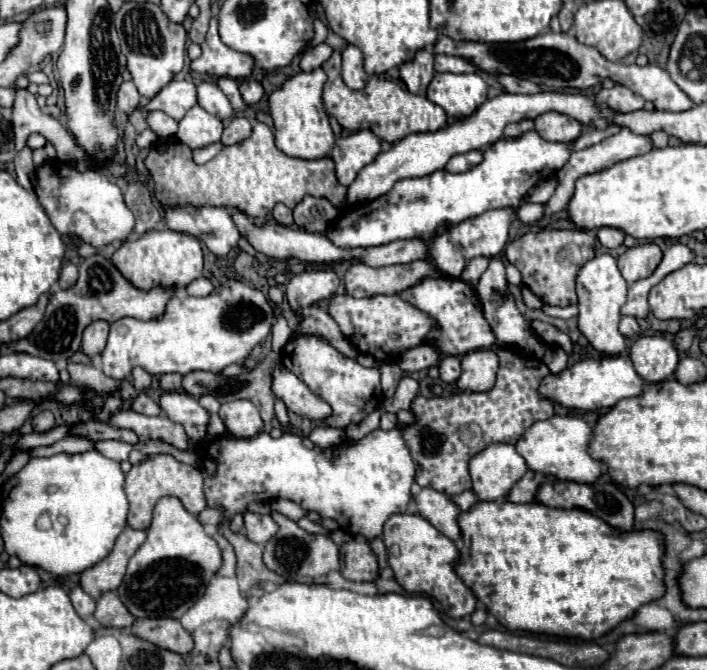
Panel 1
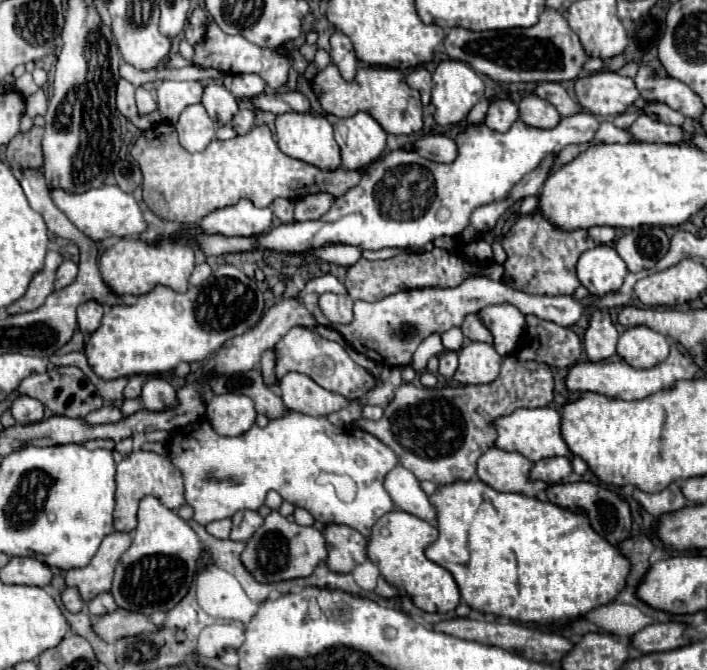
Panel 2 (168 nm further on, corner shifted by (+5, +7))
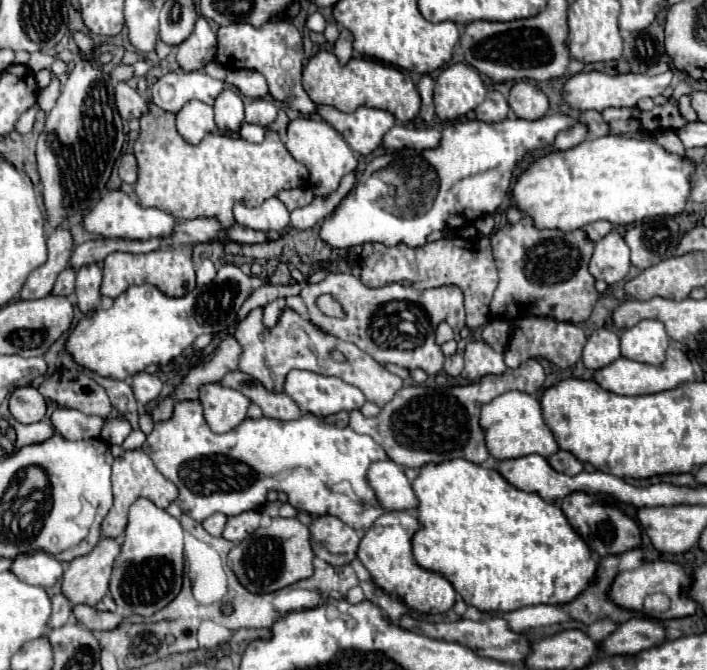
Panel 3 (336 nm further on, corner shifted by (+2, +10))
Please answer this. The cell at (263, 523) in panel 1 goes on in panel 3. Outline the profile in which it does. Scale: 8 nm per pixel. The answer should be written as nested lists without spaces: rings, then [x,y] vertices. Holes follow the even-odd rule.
[[[246,511],[246,513],[234,515],[226,521],[222,537],[228,541],[242,541],[250,533],[254,533],[254,529],[258,529],[258,525],[260,525],[260,513],[258,511]]]

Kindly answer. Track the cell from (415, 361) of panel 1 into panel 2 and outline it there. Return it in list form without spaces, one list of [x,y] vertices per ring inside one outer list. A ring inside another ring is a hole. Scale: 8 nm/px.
[[[451,328],[447,332],[441,334],[441,342],[447,350],[453,350],[457,352],[461,346],[463,346],[463,334],[461,334],[461,328]]]

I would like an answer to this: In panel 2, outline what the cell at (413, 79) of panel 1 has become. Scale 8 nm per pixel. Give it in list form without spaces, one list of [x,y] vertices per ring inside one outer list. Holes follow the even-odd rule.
[[[415,66],[409,74],[407,74],[407,84],[415,90],[419,90],[421,94],[421,102],[427,106],[431,100],[431,74],[425,66]]]

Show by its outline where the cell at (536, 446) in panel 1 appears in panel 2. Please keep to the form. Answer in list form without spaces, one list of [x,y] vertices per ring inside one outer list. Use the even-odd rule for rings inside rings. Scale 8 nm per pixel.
[[[519,408],[515,410],[513,414],[509,416],[503,416],[495,422],[495,428],[497,428],[497,446],[503,448],[503,450],[515,450],[515,452],[521,452],[527,460],[531,462],[537,462],[537,460],[543,460],[543,458],[555,458],[555,456],[567,456],[571,460],[571,466],[573,466],[573,472],[575,474],[585,474],[589,470],[589,466],[579,458],[575,456],[563,436],[561,436],[561,412],[555,410],[555,408],[535,408],[535,410],[527,410],[527,408]]]

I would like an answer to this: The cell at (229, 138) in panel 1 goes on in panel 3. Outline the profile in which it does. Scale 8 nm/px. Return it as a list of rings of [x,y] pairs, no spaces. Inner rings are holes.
[[[254,99],[250,105],[246,105],[246,123],[256,125],[270,125],[278,115],[278,109],[272,101],[266,99]]]

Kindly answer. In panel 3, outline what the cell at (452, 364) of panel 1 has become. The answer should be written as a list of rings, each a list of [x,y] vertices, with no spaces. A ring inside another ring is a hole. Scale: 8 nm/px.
[[[454,353],[450,357],[446,357],[446,363],[444,363],[444,371],[452,377],[458,377],[462,373],[462,355]]]

